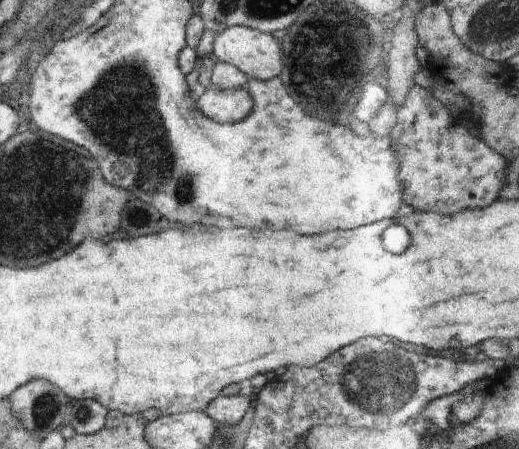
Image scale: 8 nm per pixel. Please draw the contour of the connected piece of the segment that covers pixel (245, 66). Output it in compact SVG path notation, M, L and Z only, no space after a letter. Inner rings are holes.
M235 25L219 32L213 41L211 54L215 60L236 66L251 79L266 81L278 76L283 68L283 49L279 39L269 33Z

